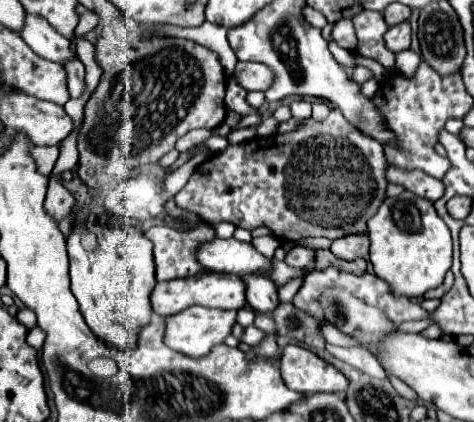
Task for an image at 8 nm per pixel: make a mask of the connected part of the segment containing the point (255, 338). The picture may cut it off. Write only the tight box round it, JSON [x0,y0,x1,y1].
[241,326,265,346]

